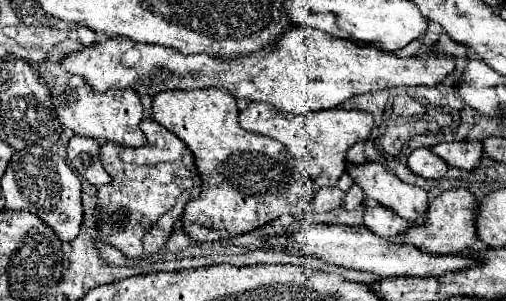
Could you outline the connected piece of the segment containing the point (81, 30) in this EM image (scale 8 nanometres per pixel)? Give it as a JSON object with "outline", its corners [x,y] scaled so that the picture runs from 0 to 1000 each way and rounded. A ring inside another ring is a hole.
{"outline":[[[154,90],[154,116],[158,116],[158,136],[162,136],[166,150],[186,150],[186,143],[202,136],[202,116],[194,116],[190,103],[182,103],[182,96],[174,96],[174,90]]]}

